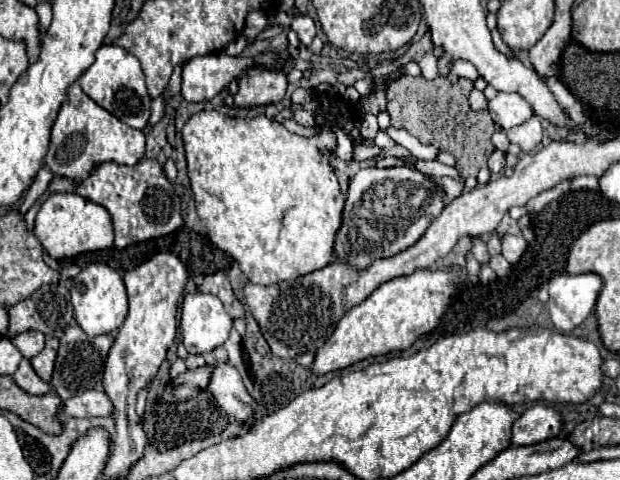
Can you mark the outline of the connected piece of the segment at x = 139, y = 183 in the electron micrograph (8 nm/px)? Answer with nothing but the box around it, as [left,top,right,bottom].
[24,158,182,250]

